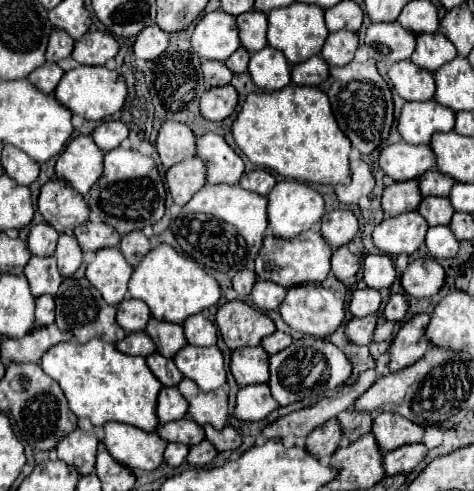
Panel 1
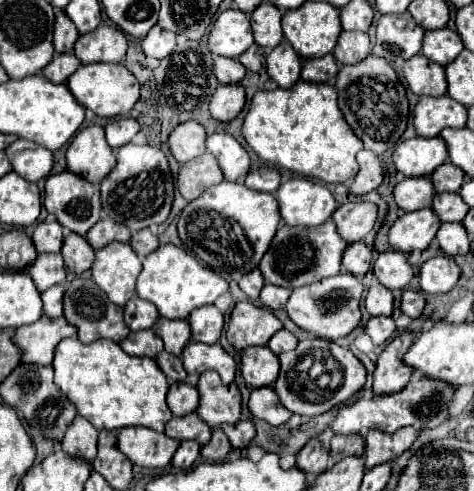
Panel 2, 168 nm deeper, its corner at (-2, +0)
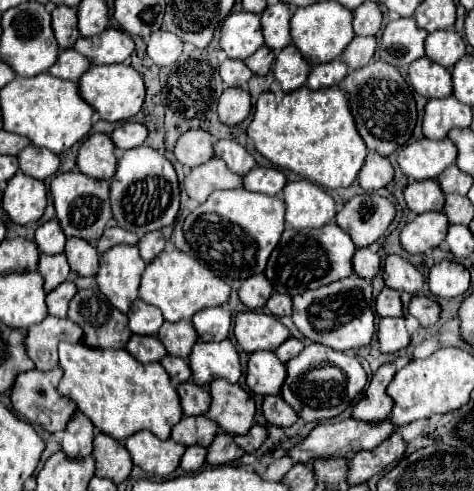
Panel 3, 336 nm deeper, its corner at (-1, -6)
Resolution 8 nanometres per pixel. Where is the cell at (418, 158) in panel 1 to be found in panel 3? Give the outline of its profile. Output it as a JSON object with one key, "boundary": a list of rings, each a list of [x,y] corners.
{"boundary":[[[415,140],[407,144],[399,152],[399,166],[401,170],[413,180],[429,180],[437,178],[447,166],[451,166],[457,158],[457,146],[445,140]]]}

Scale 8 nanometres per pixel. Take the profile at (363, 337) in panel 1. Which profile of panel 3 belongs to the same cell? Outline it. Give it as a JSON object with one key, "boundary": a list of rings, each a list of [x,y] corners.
{"boundary":[[[381,318],[379,322],[379,350],[381,352],[399,352],[409,346],[411,336],[405,328],[405,318]]]}

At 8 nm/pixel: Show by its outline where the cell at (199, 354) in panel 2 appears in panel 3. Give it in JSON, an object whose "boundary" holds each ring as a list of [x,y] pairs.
{"boundary":[[[229,340],[223,342],[197,342],[189,356],[193,382],[209,384],[215,378],[227,378],[237,382],[241,376],[241,362],[235,346]]]}

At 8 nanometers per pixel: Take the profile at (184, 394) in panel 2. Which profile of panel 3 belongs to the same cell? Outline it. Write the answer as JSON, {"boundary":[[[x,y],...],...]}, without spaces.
{"boundary":[[[183,382],[177,386],[179,398],[181,398],[181,406],[183,406],[183,414],[185,416],[197,416],[197,414],[205,414],[205,410],[209,410],[209,402],[211,402],[211,394],[207,386],[199,386],[195,382]]]}

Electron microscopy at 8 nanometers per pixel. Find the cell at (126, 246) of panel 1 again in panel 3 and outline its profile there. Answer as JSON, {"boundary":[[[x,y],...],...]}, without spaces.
{"boundary":[[[153,232],[153,234],[145,234],[141,240],[139,240],[139,252],[141,252],[141,258],[149,264],[157,254],[161,254],[165,250],[165,238],[161,232]]]}

